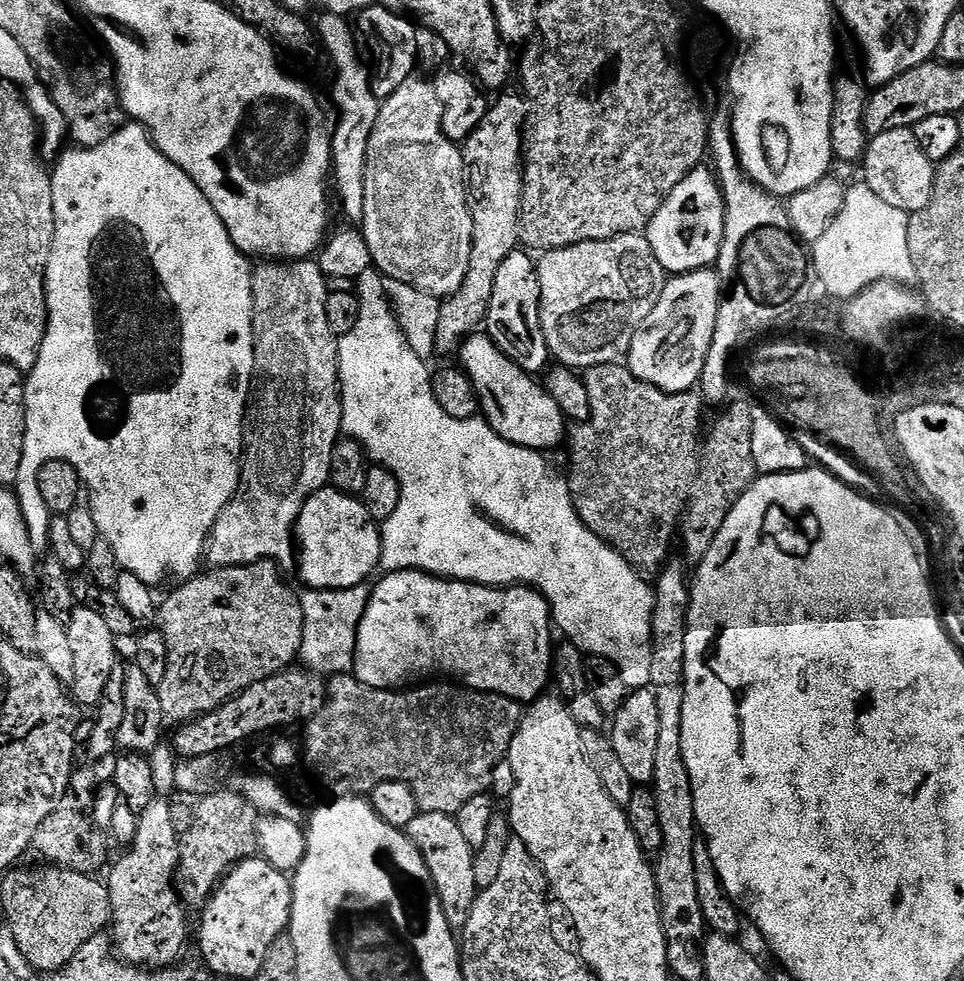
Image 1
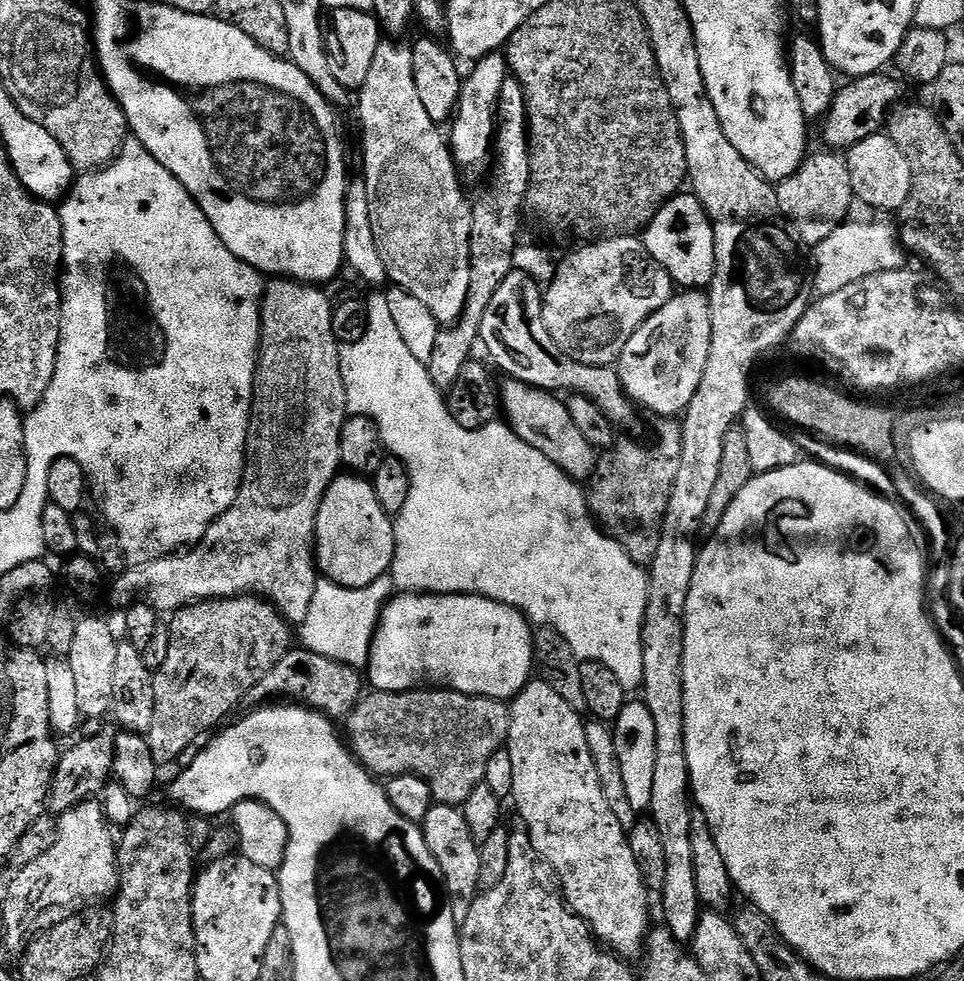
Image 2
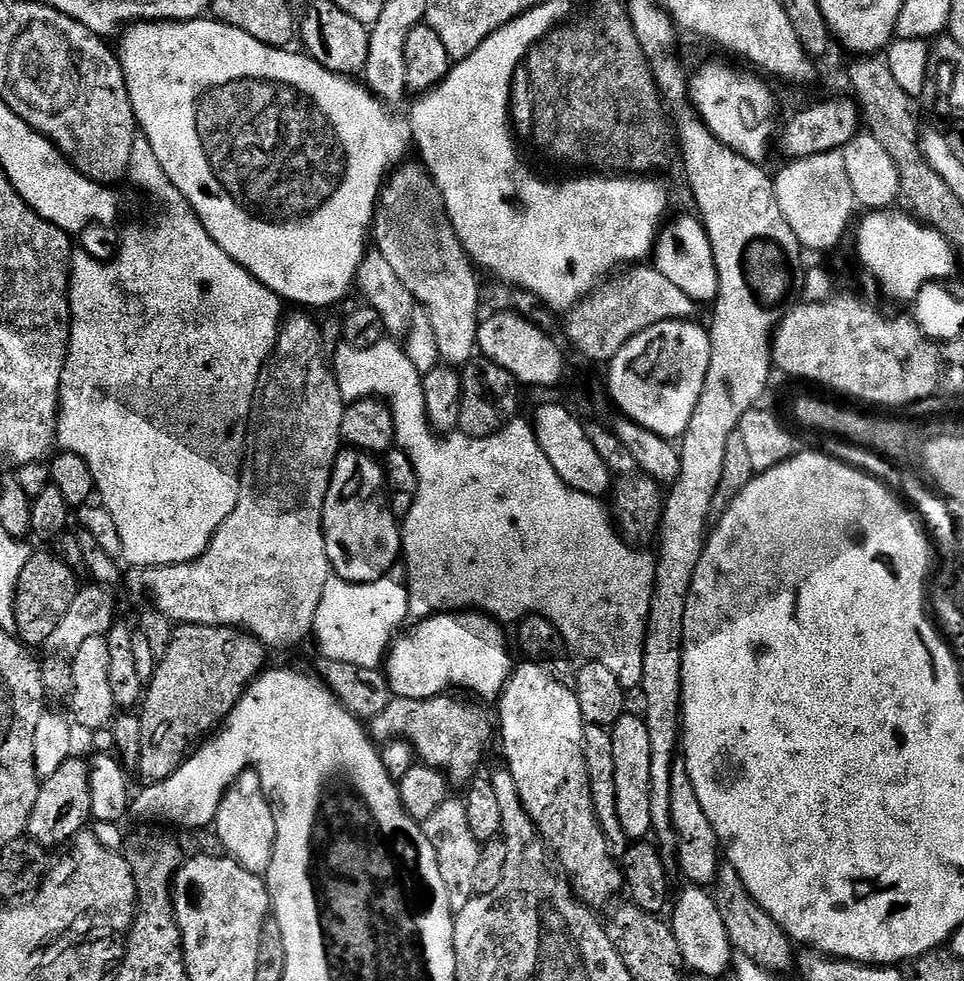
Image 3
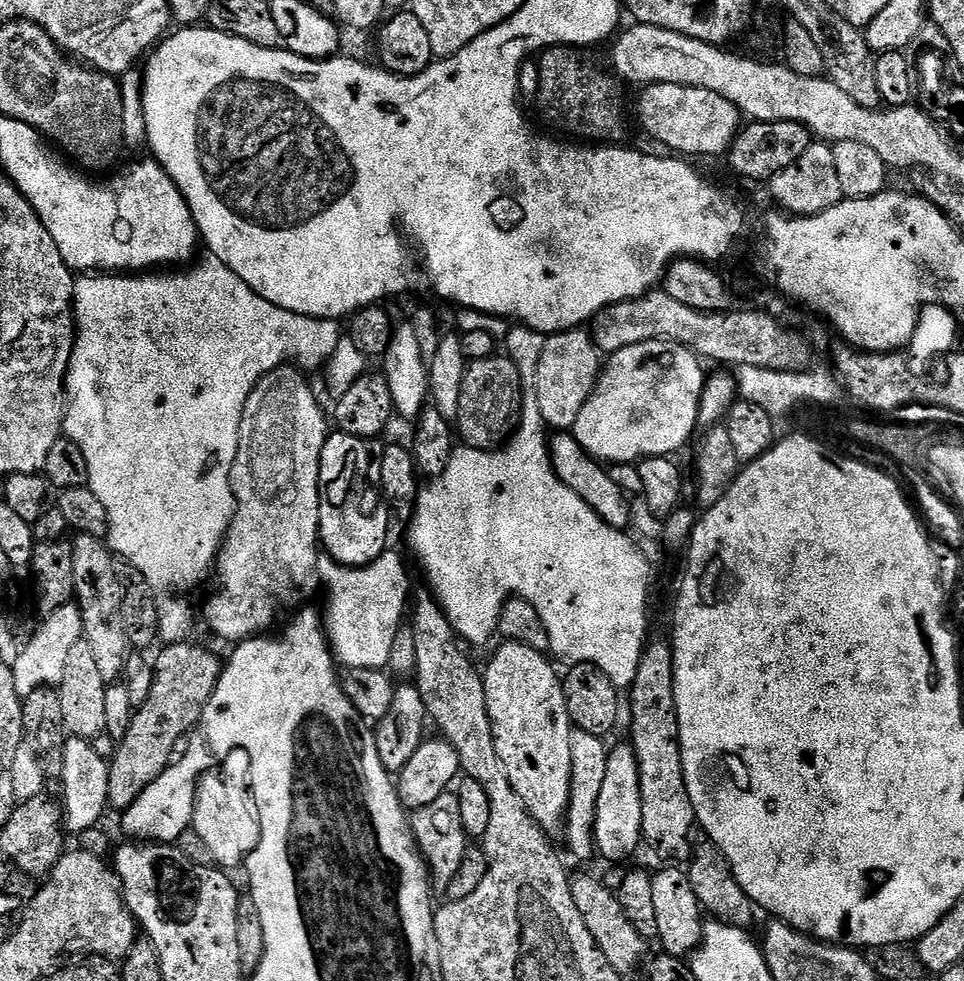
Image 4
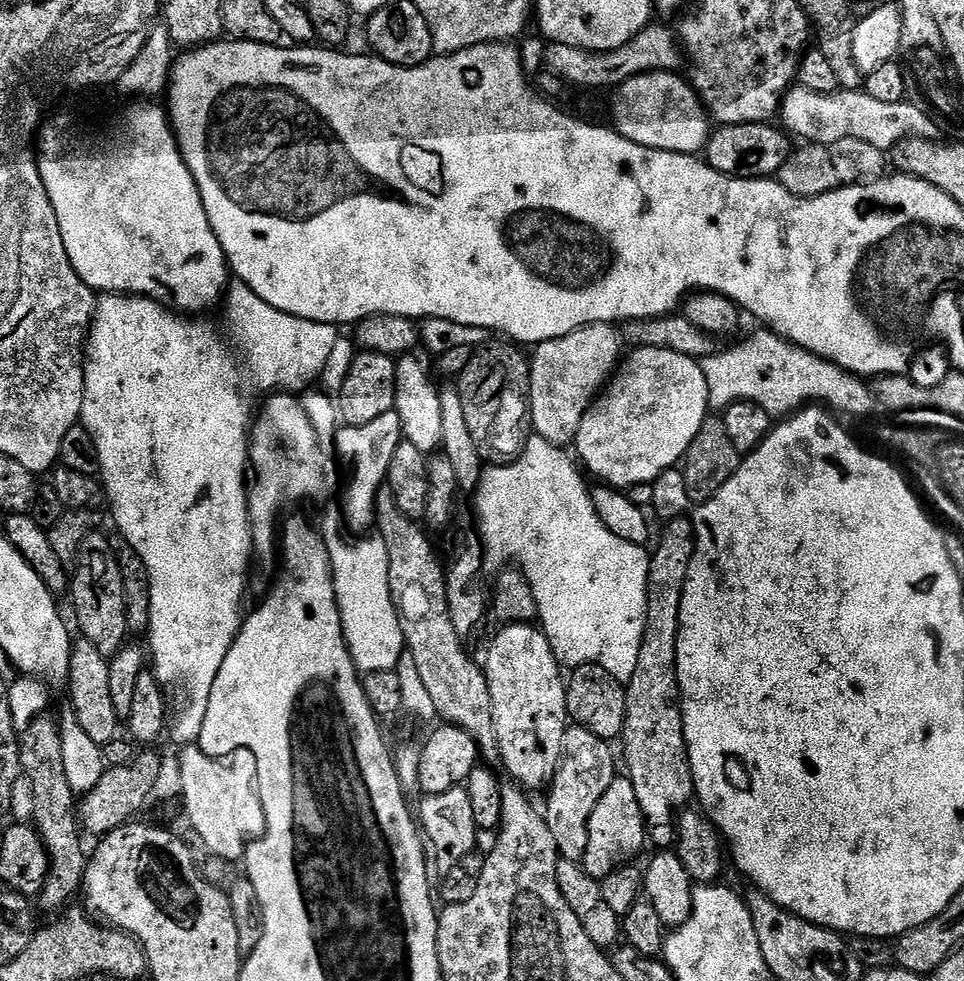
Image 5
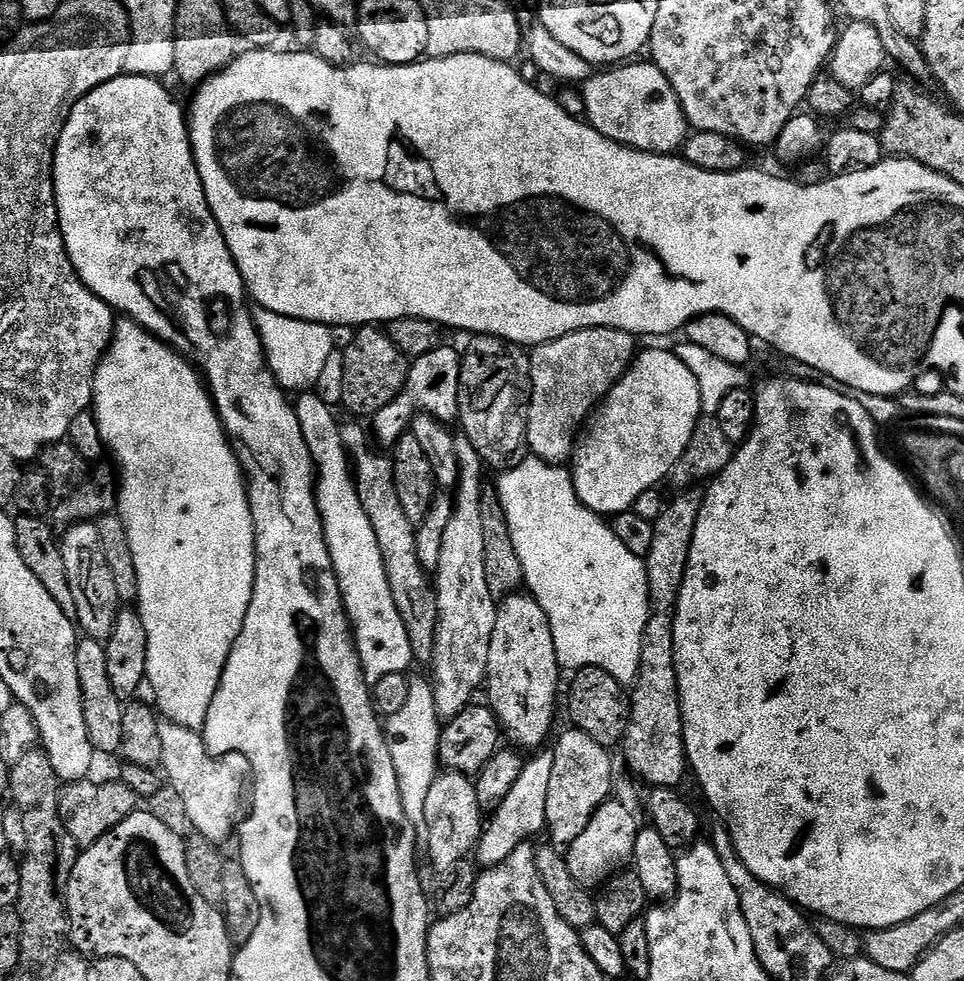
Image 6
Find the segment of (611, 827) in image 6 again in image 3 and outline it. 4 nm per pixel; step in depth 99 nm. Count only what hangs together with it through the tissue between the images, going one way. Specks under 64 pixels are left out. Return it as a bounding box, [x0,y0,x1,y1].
[611,714,652,842]

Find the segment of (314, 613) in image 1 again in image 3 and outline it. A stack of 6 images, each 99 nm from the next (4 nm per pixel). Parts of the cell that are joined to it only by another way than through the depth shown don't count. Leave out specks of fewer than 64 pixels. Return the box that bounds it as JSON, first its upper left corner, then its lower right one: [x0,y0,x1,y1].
[314,574,409,668]

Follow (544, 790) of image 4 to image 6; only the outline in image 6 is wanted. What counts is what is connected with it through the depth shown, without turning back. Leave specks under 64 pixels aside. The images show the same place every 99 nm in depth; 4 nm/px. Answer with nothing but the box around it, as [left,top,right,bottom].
[486,594,562,750]

